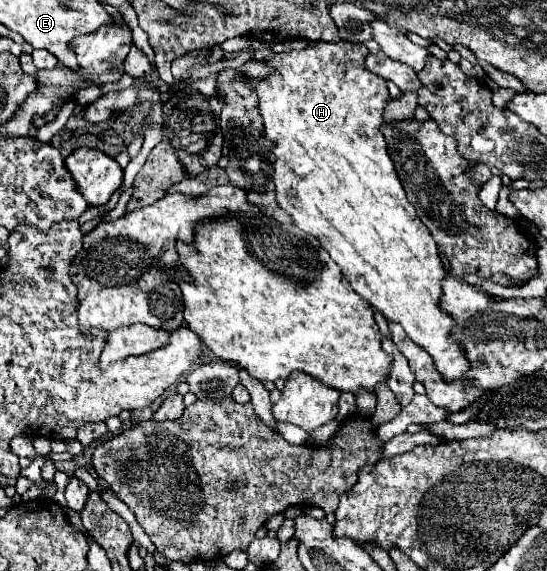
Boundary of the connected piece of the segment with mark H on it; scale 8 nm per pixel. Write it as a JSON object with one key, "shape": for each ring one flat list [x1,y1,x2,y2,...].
{"shape":[[339,41,339,43,311,43,309,47,301,49,301,51,291,51,291,53,279,53,275,55,271,61,265,61,267,65,271,65,275,69,275,73,271,77,267,77,265,81,253,81,253,79,247,79,247,83,241,83,239,79,233,81,235,85,235,91,239,91,239,95,249,95,251,91,257,91,259,95,259,113,265,121,265,135,269,141,273,141,273,153,275,153,275,173,273,173,273,181,275,181,275,193,277,193,277,203,281,209,285,209,293,219,295,219,295,225,299,229,303,229,305,233,313,235,319,239,321,247,331,255,331,259,335,259,335,263,341,267,343,275,347,275,347,281,351,283,351,287,365,299,369,301,375,309,379,309,385,319,389,321,395,321,399,325,403,325,407,337,421,345,435,361,435,367,437,371,443,375,443,379,447,381,453,381,453,379,459,379,461,375,465,375,469,371,469,361,465,359,465,353,461,349,461,345,457,341,453,341,449,337,449,331,453,327,453,319,449,315,445,315,441,309,439,309,439,297,441,297,441,279,445,277,445,269,443,269,443,263,439,259,439,251,437,251,437,243,433,241,429,229,419,221,417,213,415,213,415,207,407,201,407,195,401,187,401,181,397,179,397,173,395,173,395,167,393,167,393,161,389,159,389,153,387,153,387,143,383,139,383,135,379,133,381,129,381,123,383,123,383,109,387,105,387,101,391,99,389,97,389,91,385,87,385,81,367,71,365,69,365,57,367,57,367,47,363,43,347,43,347,41]]}

